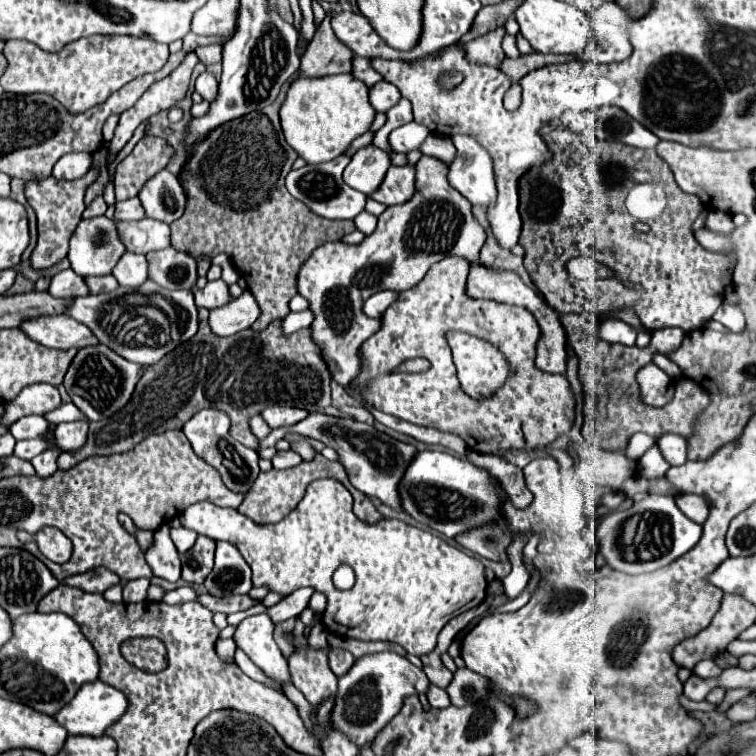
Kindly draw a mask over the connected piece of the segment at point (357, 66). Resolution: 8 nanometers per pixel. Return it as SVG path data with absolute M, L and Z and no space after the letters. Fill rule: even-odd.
M353 57L351 65L353 65L351 73L355 75L355 79L365 81L369 87L373 87L377 81L381 81L381 75L369 65L369 59L365 59L365 57Z

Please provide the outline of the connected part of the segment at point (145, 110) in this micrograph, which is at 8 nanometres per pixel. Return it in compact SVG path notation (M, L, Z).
M187 53L185 61L171 71L165 79L153 83L143 97L137 101L137 105L133 105L133 109L127 109L125 113L121 113L119 119L119 127L115 129L115 137L113 137L113 153L119 153L123 149L123 145L131 139L135 127L143 121L149 119L151 115L171 109L175 107L187 93L189 89L189 81L191 81L191 71L193 67L199 63L195 53Z

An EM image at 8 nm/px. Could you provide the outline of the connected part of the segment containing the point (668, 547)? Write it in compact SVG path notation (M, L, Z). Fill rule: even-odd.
M647 495L625 511L611 511L601 519L597 529L599 553L605 557L607 565L629 575L651 573L673 563L677 557L693 549L699 537L701 525L685 517L669 495Z

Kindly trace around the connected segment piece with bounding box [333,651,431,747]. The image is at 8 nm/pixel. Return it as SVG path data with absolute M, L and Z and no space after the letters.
M393 651L363 655L343 677L339 677L333 721L357 743L357 747L361 747L363 743L377 737L377 733L399 713L407 697L427 693L429 685L431 683L425 671L415 667L403 655L397 655Z

